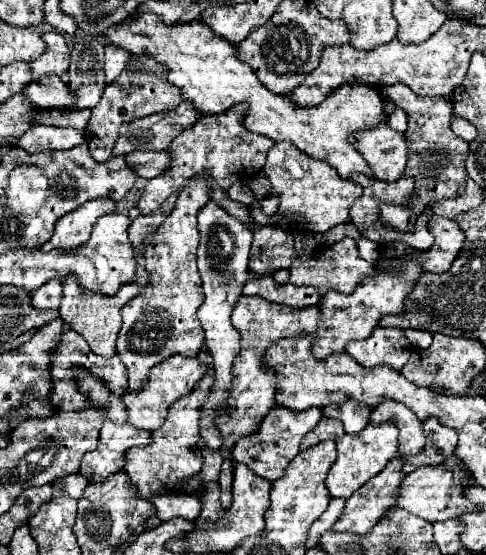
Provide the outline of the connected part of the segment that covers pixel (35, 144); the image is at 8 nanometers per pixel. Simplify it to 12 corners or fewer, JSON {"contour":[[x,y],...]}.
{"contour":[[34,125],[18,147],[28,153],[70,149],[84,131]]}

